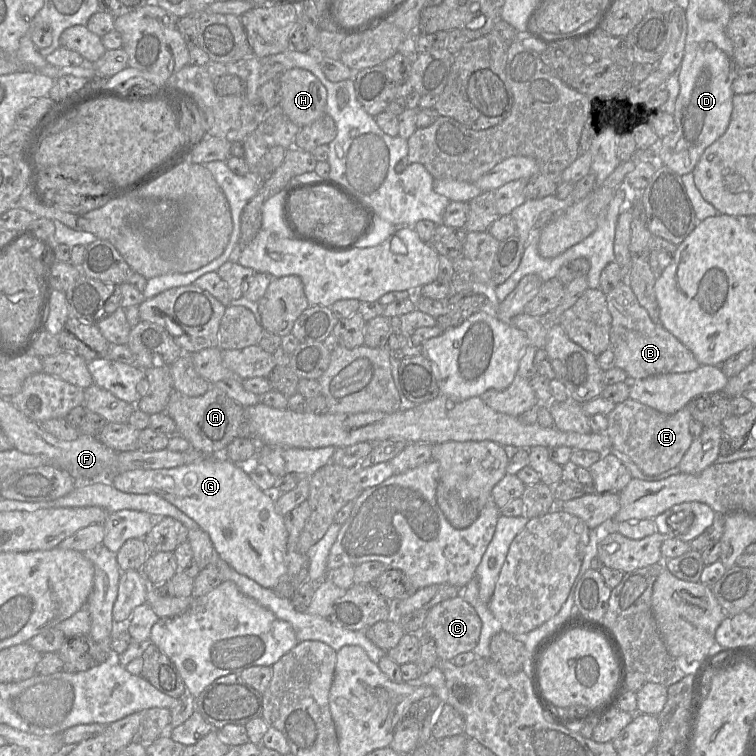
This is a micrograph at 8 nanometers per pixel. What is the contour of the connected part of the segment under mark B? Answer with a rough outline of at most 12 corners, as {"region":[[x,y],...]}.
{"region":[[623,279],[606,294],[615,366],[633,379],[691,372],[693,353]]}

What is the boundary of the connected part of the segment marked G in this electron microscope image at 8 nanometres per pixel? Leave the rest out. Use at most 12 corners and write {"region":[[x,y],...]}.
{"region":[[223,456],[114,475],[194,520],[239,574],[274,589],[288,531],[249,465]]}

